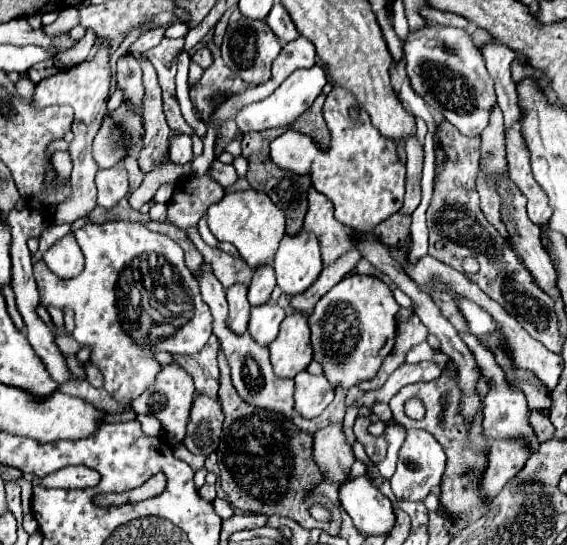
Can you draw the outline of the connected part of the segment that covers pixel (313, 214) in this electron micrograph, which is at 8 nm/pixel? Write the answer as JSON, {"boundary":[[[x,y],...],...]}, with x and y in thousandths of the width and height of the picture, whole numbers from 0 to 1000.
{"boundary":[[[554,343],[543,347],[543,391],[536,402],[536,420],[550,424],[564,442],[568,479],[578,486],[600,472],[600,464],[621,461],[621,420],[593,406],[589,376],[578,361],[564,358]]]}

